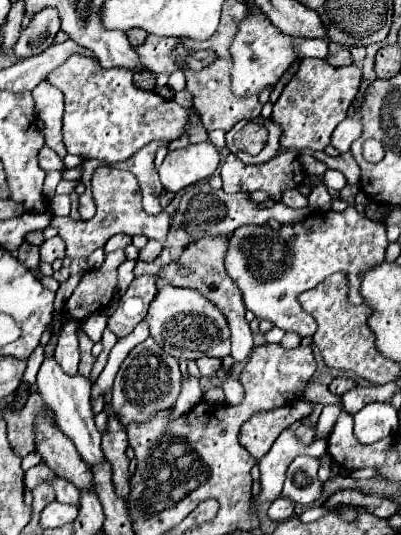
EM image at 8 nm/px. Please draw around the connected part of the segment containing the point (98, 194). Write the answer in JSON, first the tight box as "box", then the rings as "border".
{"box":[49,166,171,258],"border":[[[99,166],[91,178],[91,190],[93,190],[93,198],[97,204],[97,214],[91,220],[79,222],[79,220],[73,220],[71,216],[51,218],[49,226],[55,228],[57,236],[65,242],[67,258],[87,258],[93,250],[103,248],[105,242],[115,234],[129,234],[129,236],[143,234],[149,240],[157,240],[157,242],[163,242],[167,238],[171,216],[167,212],[149,216],[143,210],[141,196],[139,196],[139,182],[135,180],[135,176],[131,176],[131,172],[119,170],[113,166]]]}

